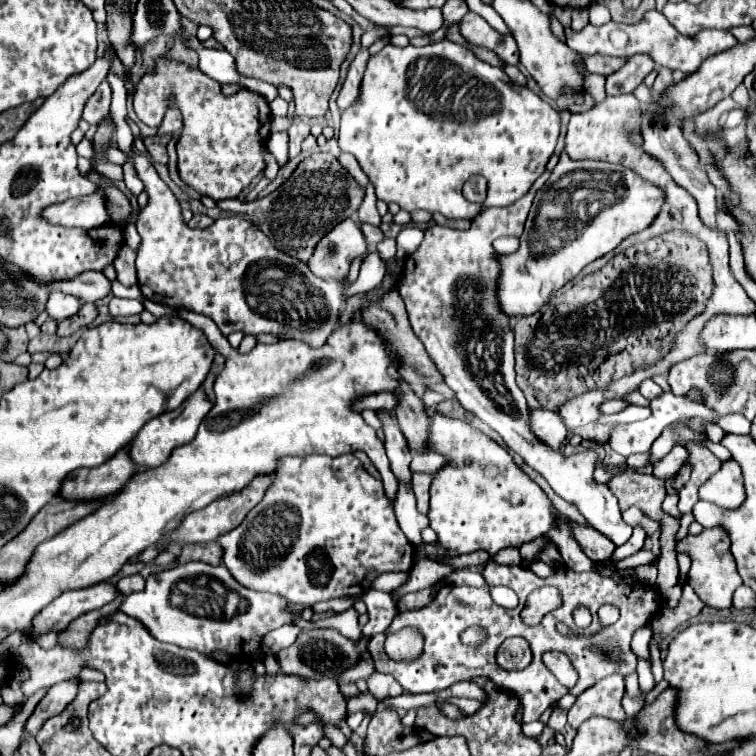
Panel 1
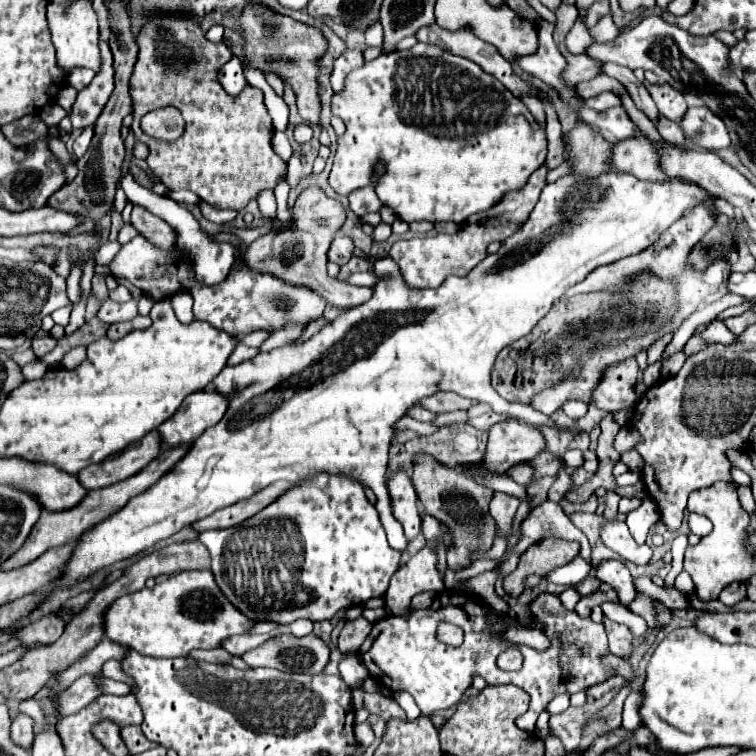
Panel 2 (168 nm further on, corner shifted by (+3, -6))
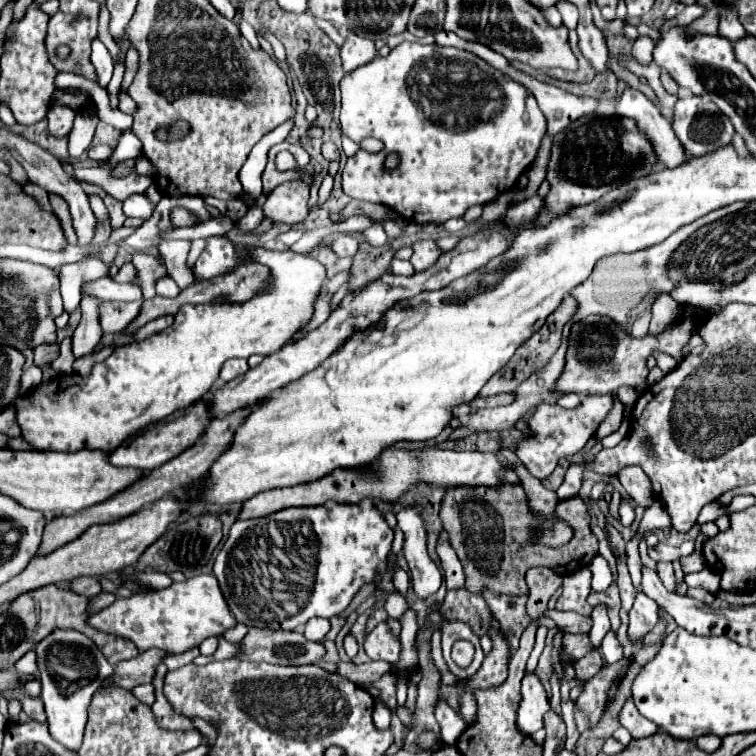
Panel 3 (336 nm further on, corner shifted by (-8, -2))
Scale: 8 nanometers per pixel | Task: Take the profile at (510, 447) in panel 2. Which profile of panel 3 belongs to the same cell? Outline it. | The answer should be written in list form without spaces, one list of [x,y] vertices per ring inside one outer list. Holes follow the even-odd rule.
[[[390,447],[384,451],[384,455],[372,463],[372,467],[362,467],[356,471],[332,471],[324,479],[312,481],[312,483],[300,483],[292,487],[282,487],[282,489],[272,489],[254,495],[252,499],[244,501],[242,511],[238,513],[238,519],[252,519],[252,517],[264,517],[270,513],[276,513],[284,507],[306,507],[306,505],[320,505],[326,503],[328,499],[338,501],[338,503],[354,503],[364,497],[384,499],[384,501],[394,501],[402,497],[414,483],[424,481],[424,483],[436,483],[454,487],[454,485],[512,485],[520,483],[519,477],[510,469],[506,469],[496,453],[480,453],[480,451],[442,451],[436,447],[428,447],[424,451],[408,451],[408,449],[398,449]]]

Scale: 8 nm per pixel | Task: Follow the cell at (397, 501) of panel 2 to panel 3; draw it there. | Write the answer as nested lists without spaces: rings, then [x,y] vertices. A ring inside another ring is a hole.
[[[408,505],[400,513],[396,513],[396,519],[398,519],[398,527],[406,535],[404,555],[406,555],[410,573],[412,573],[414,593],[416,593],[416,597],[426,599],[426,597],[434,595],[442,585],[442,573],[436,567],[436,563],[430,561],[428,551],[426,551],[426,539],[428,539],[426,519],[412,505]]]

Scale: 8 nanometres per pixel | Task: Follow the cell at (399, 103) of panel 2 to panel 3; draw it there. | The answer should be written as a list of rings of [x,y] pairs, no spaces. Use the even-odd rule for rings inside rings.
[[[406,41],[398,47],[394,47],[388,57],[376,57],[372,63],[366,63],[364,67],[358,67],[356,71],[344,75],[344,79],[340,81],[340,91],[342,91],[342,109],[340,109],[342,131],[356,143],[360,143],[366,137],[374,137],[374,139],[380,139],[384,143],[384,149],[380,153],[370,153],[370,151],[358,149],[356,155],[348,157],[344,173],[342,173],[342,191],[352,199],[362,199],[362,201],[386,205],[410,223],[420,223],[420,225],[436,223],[436,225],[442,225],[450,217],[462,217],[472,205],[486,205],[488,201],[494,201],[504,191],[510,191],[516,185],[518,177],[524,171],[528,171],[530,165],[534,163],[534,159],[538,155],[538,149],[540,149],[540,141],[546,135],[546,117],[538,109],[534,97],[522,85],[516,85],[516,81],[504,77],[502,71],[496,71],[492,65],[484,63],[480,57],[476,57],[468,51],[456,49],[456,47],[440,47],[436,43],[418,45],[418,43],[408,43]],[[390,151],[396,151],[400,155],[400,165],[394,171],[386,173],[384,167],[382,167],[382,161]]]

